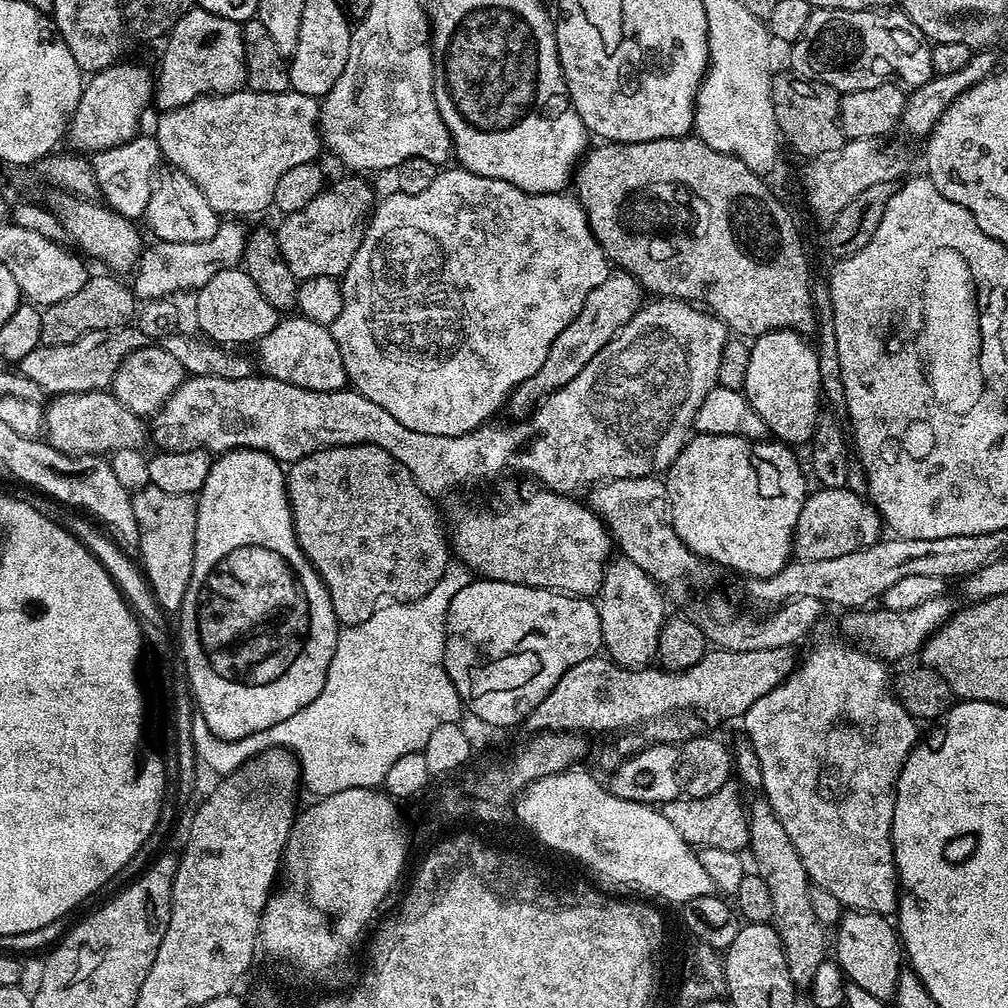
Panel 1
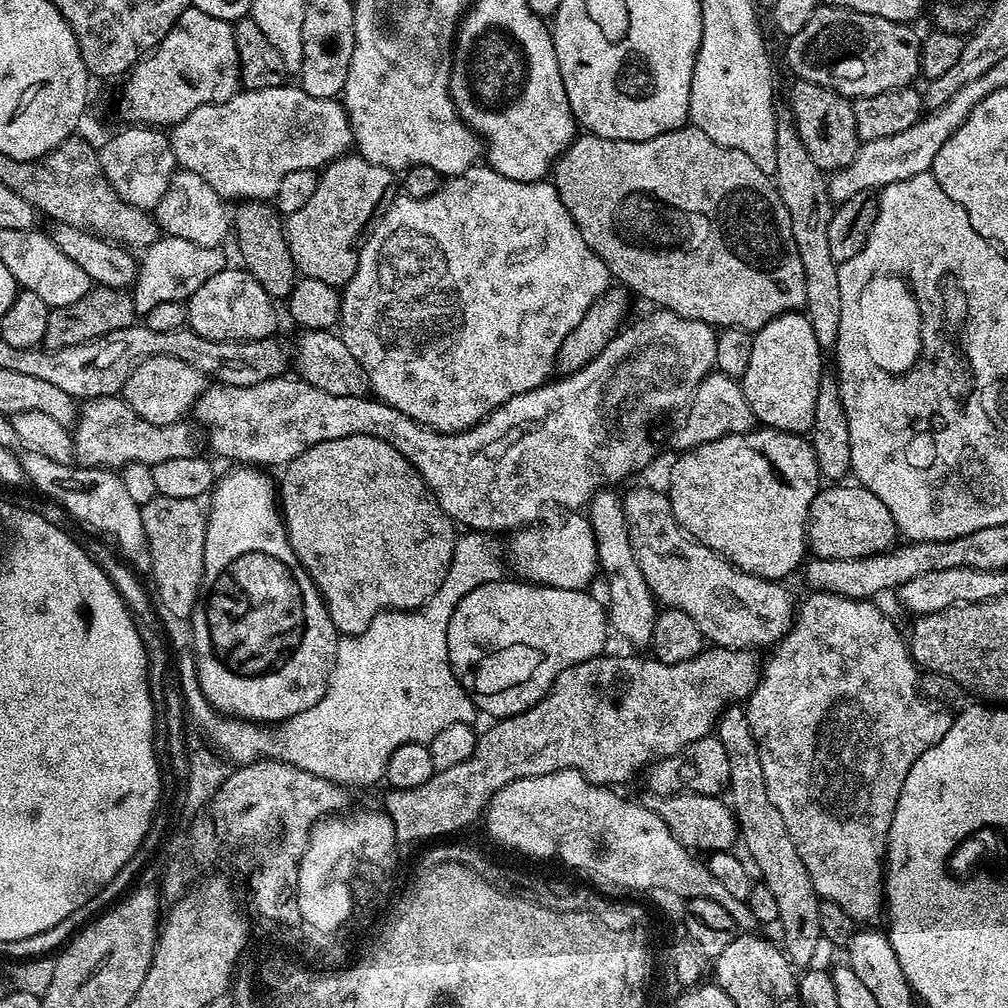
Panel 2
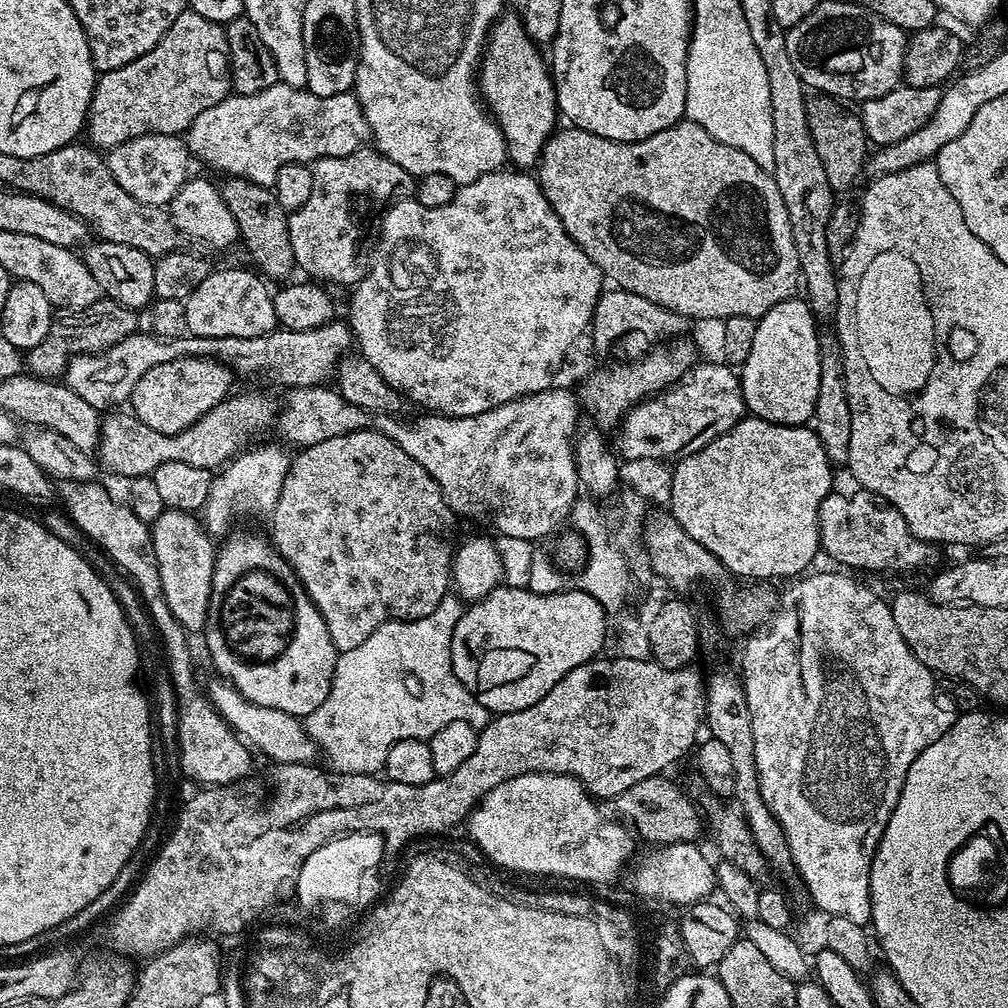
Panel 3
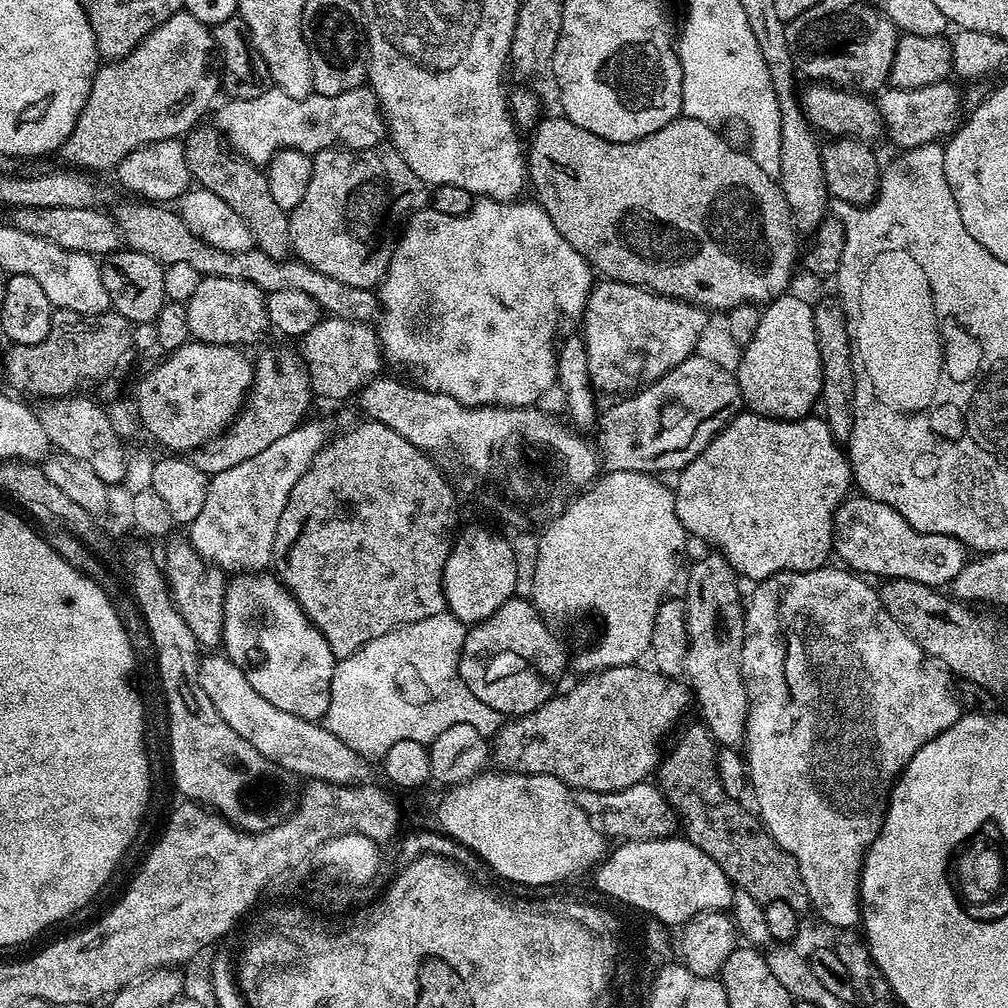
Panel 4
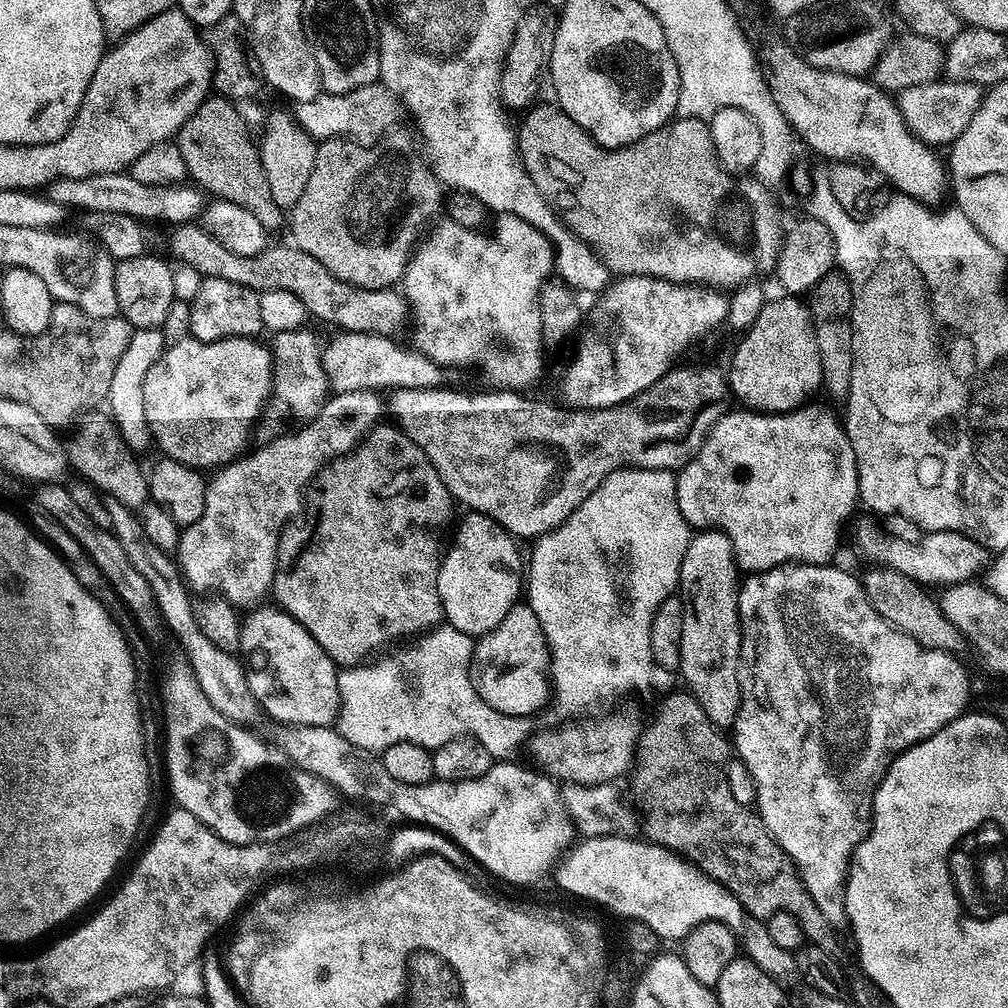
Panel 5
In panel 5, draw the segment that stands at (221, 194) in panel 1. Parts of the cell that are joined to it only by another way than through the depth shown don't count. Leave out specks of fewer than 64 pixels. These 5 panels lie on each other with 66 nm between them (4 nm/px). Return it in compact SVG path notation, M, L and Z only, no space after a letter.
M375 83L362 86L350 94L329 96L321 94L308 104L299 105L300 118L298 124L313 140L335 140L343 138L352 140L356 144L379 144L392 128L396 115L401 115L402 108L396 95L385 84Z

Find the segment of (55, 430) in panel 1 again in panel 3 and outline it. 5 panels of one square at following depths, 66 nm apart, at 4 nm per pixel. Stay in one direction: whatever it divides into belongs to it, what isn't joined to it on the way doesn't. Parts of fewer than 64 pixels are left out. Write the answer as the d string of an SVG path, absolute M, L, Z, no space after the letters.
M238 392L229 395L228 399L209 410L198 422L178 434L162 434L162 430L150 430L146 422L137 420L131 414L105 415L100 426L99 467L125 478L151 476L154 469L162 466L162 462L186 462L186 466L219 469L249 443L247 440L250 436L264 431L271 422L273 425L278 416L277 401L275 404L266 393Z

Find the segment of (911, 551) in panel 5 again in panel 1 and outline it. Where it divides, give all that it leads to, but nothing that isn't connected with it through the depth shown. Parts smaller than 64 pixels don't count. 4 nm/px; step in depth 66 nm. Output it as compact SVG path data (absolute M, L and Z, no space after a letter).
M817 487L804 499L802 514L798 514L792 535L792 556L797 560L842 558L842 554L854 554L854 550L876 543L882 536L880 528L880 511L871 499L852 492L848 487Z

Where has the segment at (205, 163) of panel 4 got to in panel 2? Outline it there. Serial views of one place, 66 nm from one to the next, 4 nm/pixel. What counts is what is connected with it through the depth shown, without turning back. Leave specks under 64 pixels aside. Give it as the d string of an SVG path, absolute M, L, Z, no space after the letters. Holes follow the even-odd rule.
M246 200L237 203L234 208L234 240L240 251L242 267L249 272L271 296L273 301L287 301L294 290L298 279L296 263L290 258L290 246L284 237L284 221L281 213L277 212L271 203L263 200ZM236 208L236 212L235 212Z

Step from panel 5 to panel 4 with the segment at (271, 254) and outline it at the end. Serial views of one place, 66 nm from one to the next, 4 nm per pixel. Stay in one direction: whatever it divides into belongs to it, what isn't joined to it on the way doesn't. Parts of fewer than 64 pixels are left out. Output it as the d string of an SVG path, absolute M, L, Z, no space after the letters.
M136 202L138 204L124 204L114 212L116 225L120 228L123 243L133 252L150 254L160 264L165 266L174 262L190 262L194 270L200 272L201 277L221 276L222 278L238 278L246 282L254 282L254 286L261 288L265 294L274 290L302 290L302 294L310 294L314 302L328 316L337 316L343 320L358 320L372 322L378 316L378 298L370 288L346 286L346 282L338 282L338 278L329 278L322 274L322 270L314 270L306 266L301 260L289 258L275 260L270 258L258 247L247 248L241 252L223 252L218 246L210 246L202 242L182 222L179 211L170 209L163 203Z

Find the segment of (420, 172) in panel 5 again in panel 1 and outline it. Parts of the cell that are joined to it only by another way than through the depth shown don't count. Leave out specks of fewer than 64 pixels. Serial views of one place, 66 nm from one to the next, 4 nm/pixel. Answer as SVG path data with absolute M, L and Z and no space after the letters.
M348 174L345 180L336 180L325 187L302 210L287 213L283 217L280 228L275 229L276 241L282 250L282 258L286 258L286 266L290 266L290 274L296 276L297 281L323 276L343 277L344 271L354 262L354 254L358 254L358 246L364 237L366 217L373 211L372 188L365 177L360 174Z

